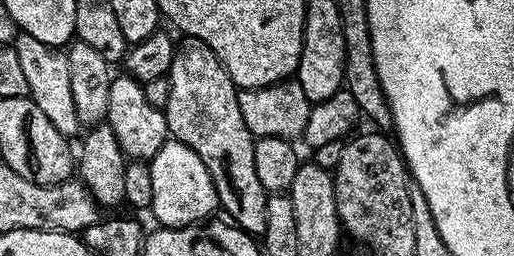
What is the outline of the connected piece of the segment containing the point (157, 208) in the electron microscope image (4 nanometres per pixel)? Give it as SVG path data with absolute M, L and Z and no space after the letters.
M168 141L160 153L149 160L149 164L152 173L152 201L149 210L154 211L162 227L192 227L209 220L219 210L218 194L212 177L208 169L204 169L204 161L200 161L200 157L196 157L188 145Z

